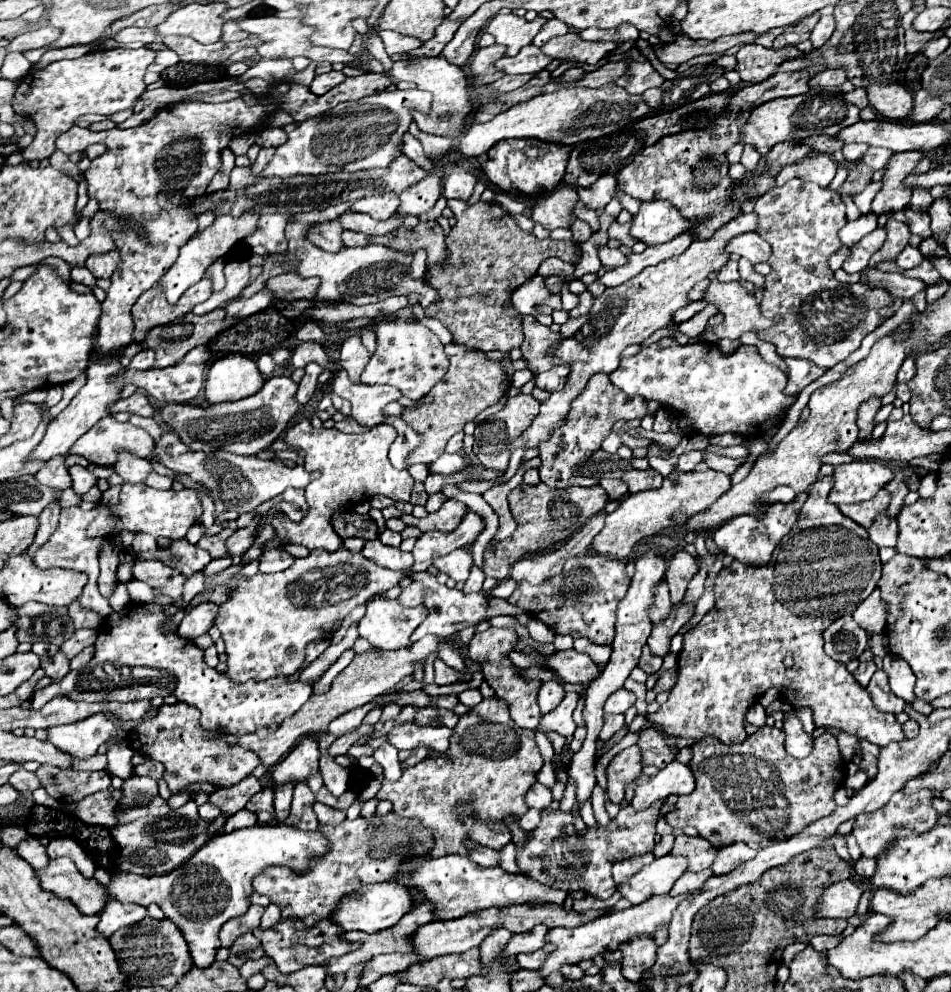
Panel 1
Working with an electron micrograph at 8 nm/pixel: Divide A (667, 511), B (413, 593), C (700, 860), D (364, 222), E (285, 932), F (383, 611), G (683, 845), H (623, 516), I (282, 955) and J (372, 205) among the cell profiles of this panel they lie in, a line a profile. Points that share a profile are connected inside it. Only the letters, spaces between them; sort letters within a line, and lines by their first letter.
A H
B
C G
D
E I
F
J

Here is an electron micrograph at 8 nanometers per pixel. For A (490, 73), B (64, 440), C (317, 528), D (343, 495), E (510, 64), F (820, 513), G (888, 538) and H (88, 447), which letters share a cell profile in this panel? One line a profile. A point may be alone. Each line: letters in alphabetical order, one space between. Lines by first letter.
A
B
C D
E
F
G
H

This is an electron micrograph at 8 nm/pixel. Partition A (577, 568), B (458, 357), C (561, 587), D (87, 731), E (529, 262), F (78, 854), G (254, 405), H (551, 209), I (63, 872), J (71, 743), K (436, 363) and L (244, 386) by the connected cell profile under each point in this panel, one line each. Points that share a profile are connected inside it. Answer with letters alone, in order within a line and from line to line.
A C
B
D J
E
F
G
H
I
K
L

